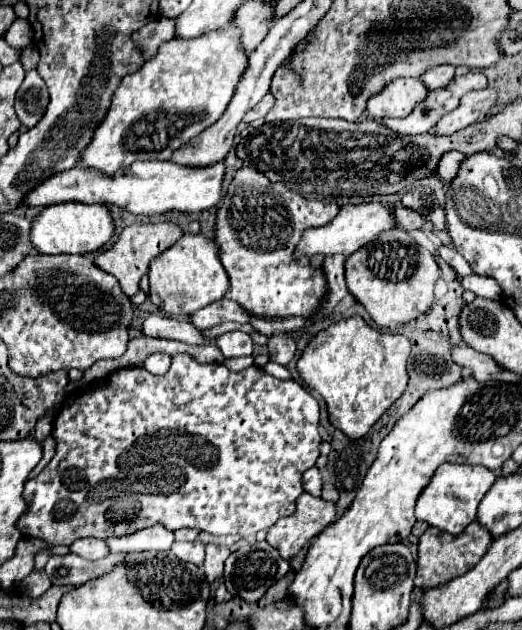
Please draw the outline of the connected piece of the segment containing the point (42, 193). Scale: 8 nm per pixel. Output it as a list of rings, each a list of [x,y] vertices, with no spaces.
[[[133,162],[127,170],[117,172],[115,176],[103,174],[95,168],[71,168],[59,174],[53,174],[21,200],[23,208],[45,208],[59,202],[85,202],[85,204],[115,204],[131,214],[165,214],[169,210],[181,212],[203,212],[215,208],[223,198],[223,176],[225,164],[217,162],[213,166],[193,170],[177,166],[173,162]]]

